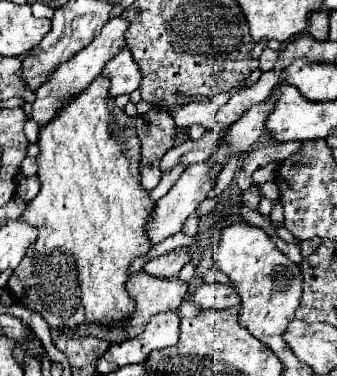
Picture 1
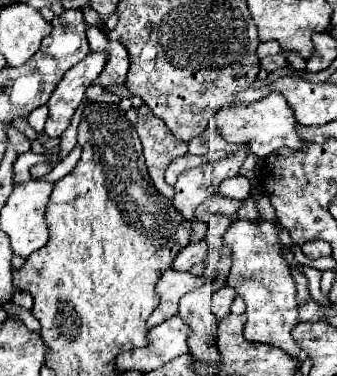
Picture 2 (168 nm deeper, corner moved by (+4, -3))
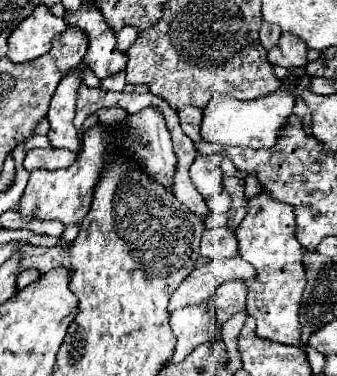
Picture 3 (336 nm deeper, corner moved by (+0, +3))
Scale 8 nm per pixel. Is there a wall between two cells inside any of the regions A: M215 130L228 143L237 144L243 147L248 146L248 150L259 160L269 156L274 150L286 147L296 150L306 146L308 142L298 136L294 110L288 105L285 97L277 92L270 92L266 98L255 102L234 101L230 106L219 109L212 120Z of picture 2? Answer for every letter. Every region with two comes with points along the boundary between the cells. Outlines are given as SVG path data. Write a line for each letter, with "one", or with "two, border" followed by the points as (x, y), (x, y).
A: one

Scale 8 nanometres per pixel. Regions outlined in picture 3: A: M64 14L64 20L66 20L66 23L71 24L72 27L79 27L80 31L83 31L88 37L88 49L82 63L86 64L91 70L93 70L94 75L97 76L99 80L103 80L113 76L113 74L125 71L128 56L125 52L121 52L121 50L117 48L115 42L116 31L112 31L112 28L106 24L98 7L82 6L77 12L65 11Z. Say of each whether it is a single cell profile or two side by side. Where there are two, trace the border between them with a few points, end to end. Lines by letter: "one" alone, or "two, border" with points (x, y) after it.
A: one

